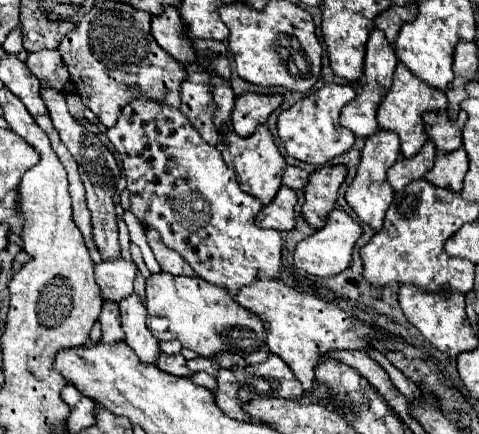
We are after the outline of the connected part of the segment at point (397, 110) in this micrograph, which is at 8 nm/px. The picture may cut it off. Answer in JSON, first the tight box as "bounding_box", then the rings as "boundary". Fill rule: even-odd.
{"bounding_box":[377,62,447,158],"boundary":[[[401,62],[397,64],[395,76],[393,76],[393,86],[383,98],[379,112],[377,112],[377,124],[379,130],[389,130],[395,132],[401,138],[401,156],[409,158],[415,156],[423,144],[427,142],[425,128],[423,128],[423,114],[425,112],[443,112],[447,110],[447,98],[443,92],[437,92],[435,88],[429,88],[427,84],[421,84]]]}

